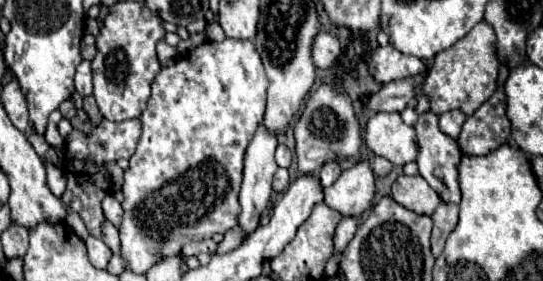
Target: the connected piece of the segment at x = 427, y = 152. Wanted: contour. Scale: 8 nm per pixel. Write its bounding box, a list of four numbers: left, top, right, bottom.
[415,111,461,203]

